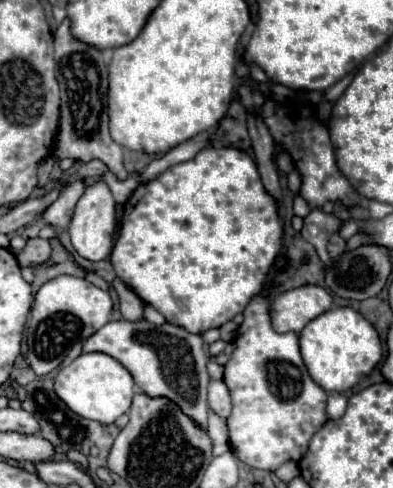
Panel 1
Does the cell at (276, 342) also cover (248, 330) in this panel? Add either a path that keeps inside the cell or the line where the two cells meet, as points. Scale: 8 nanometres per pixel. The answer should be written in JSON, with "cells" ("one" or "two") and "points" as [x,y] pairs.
{"cells":"one","points":[[265,347]]}

